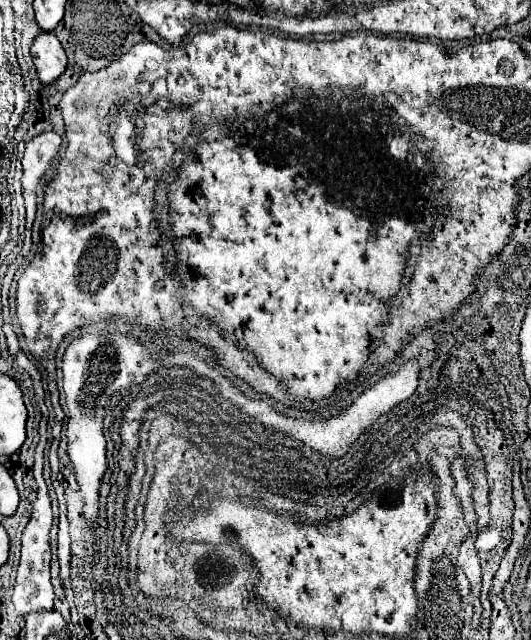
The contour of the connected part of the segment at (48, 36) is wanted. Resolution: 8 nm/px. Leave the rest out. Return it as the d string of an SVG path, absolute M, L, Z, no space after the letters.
M41 33L35 39L31 47L31 57L43 85L49 85L59 79L67 67L67 55L53 33Z

